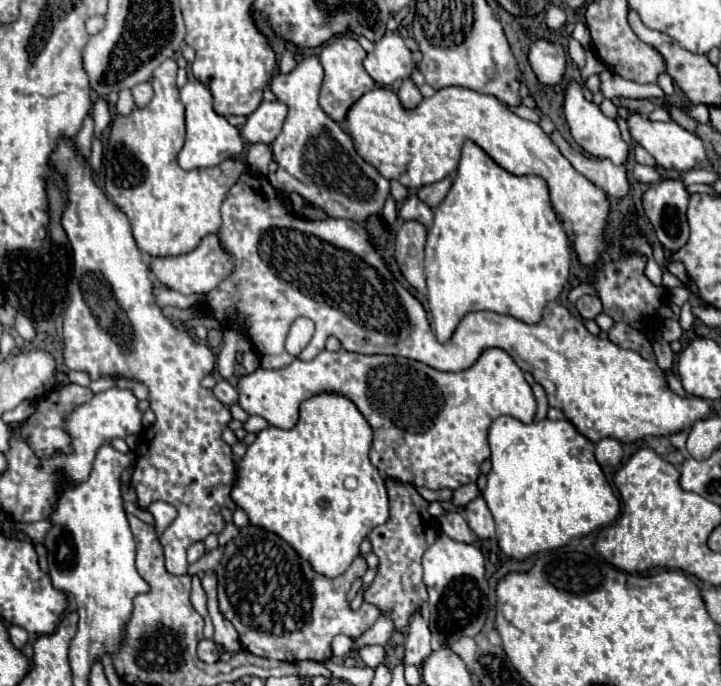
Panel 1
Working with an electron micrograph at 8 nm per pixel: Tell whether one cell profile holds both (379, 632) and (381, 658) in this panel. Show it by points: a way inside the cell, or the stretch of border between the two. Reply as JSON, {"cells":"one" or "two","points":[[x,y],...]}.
{"cells":"two","points":[[357,656],[358,651],[361,650],[361,648],[364,648],[365,646],[384,646]]}

